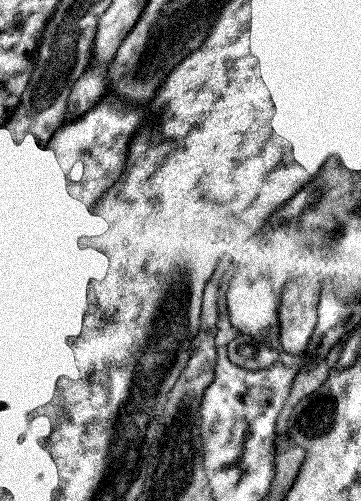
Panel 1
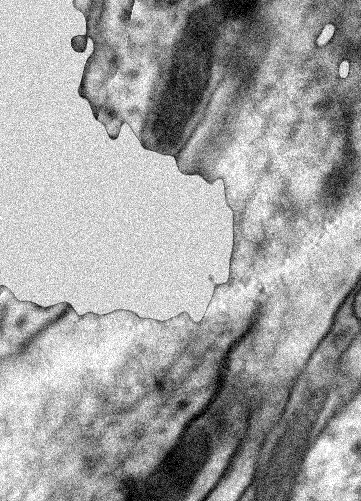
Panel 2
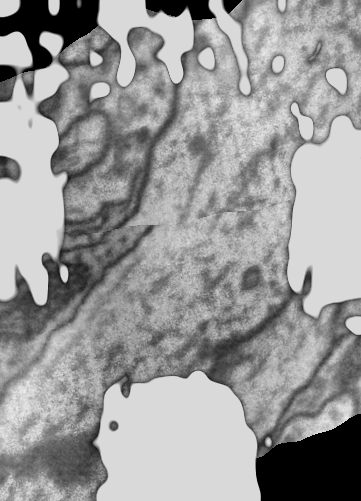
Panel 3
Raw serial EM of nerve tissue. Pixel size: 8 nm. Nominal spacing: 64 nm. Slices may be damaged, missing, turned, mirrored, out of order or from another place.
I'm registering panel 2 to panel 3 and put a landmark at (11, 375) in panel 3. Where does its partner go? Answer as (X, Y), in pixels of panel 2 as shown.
(238, 42)

